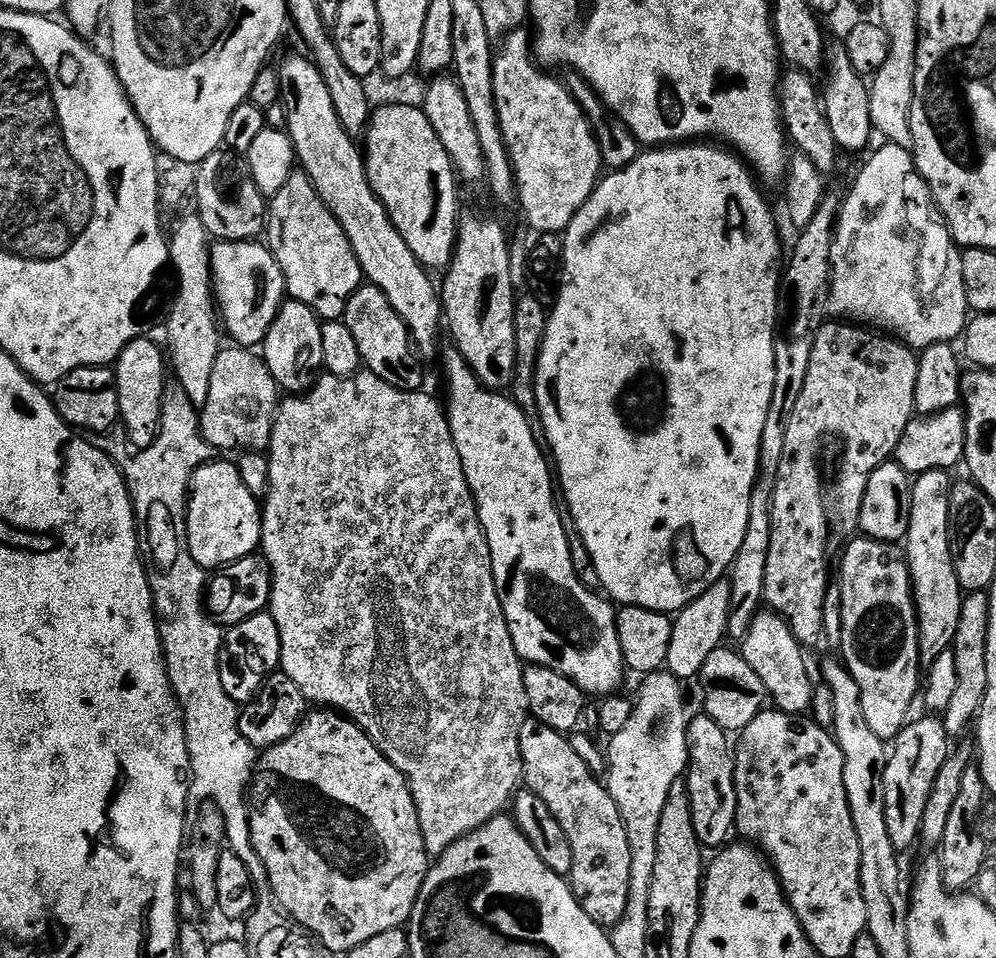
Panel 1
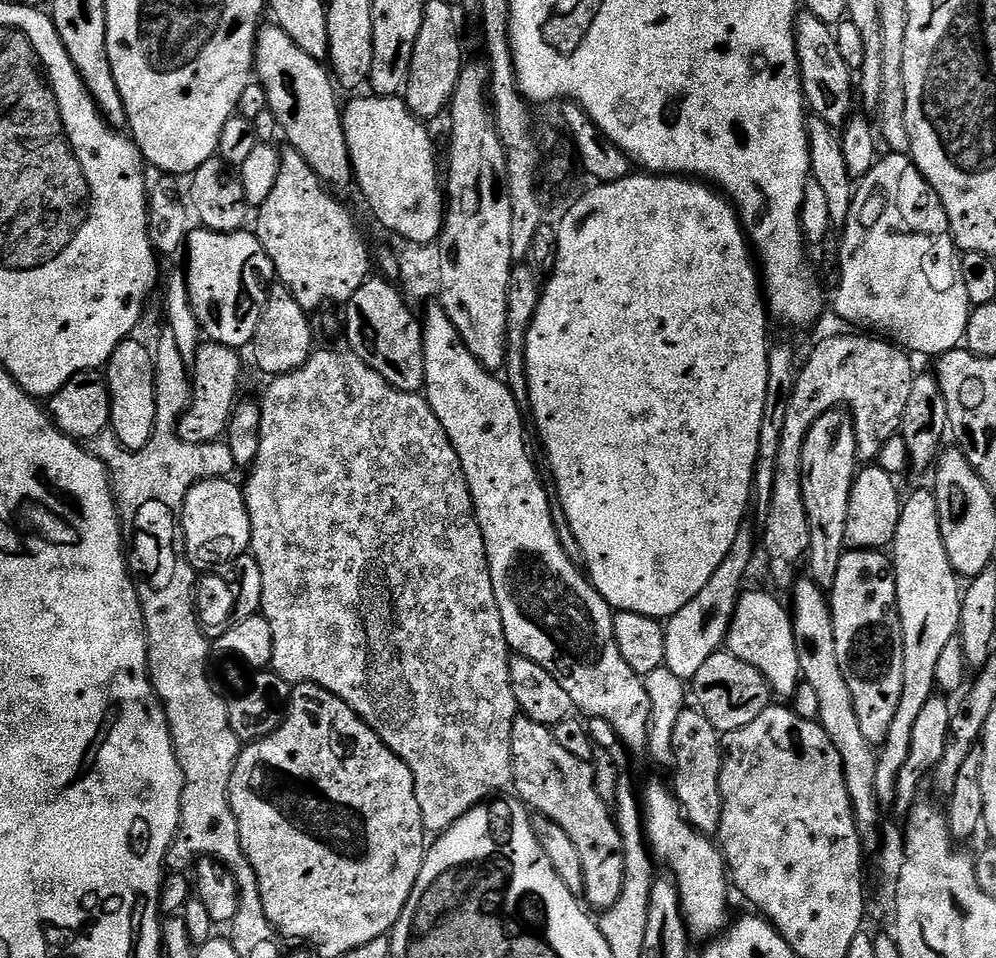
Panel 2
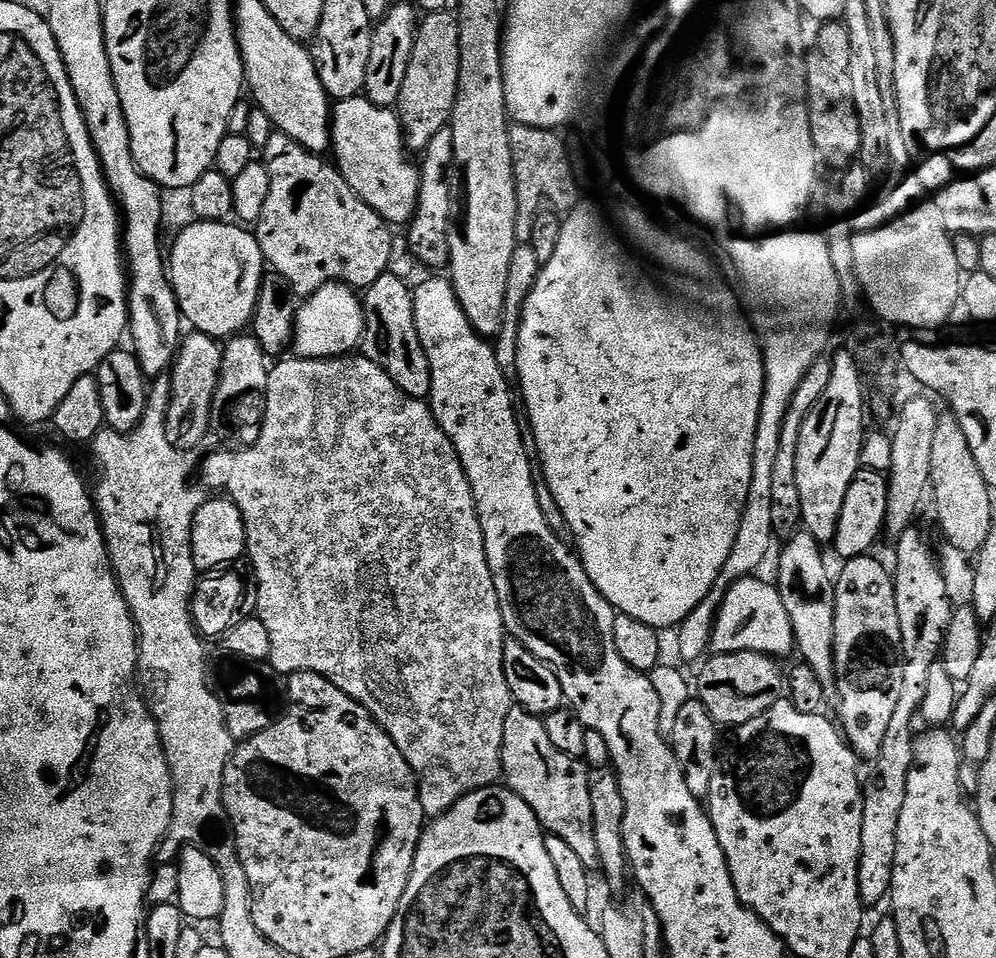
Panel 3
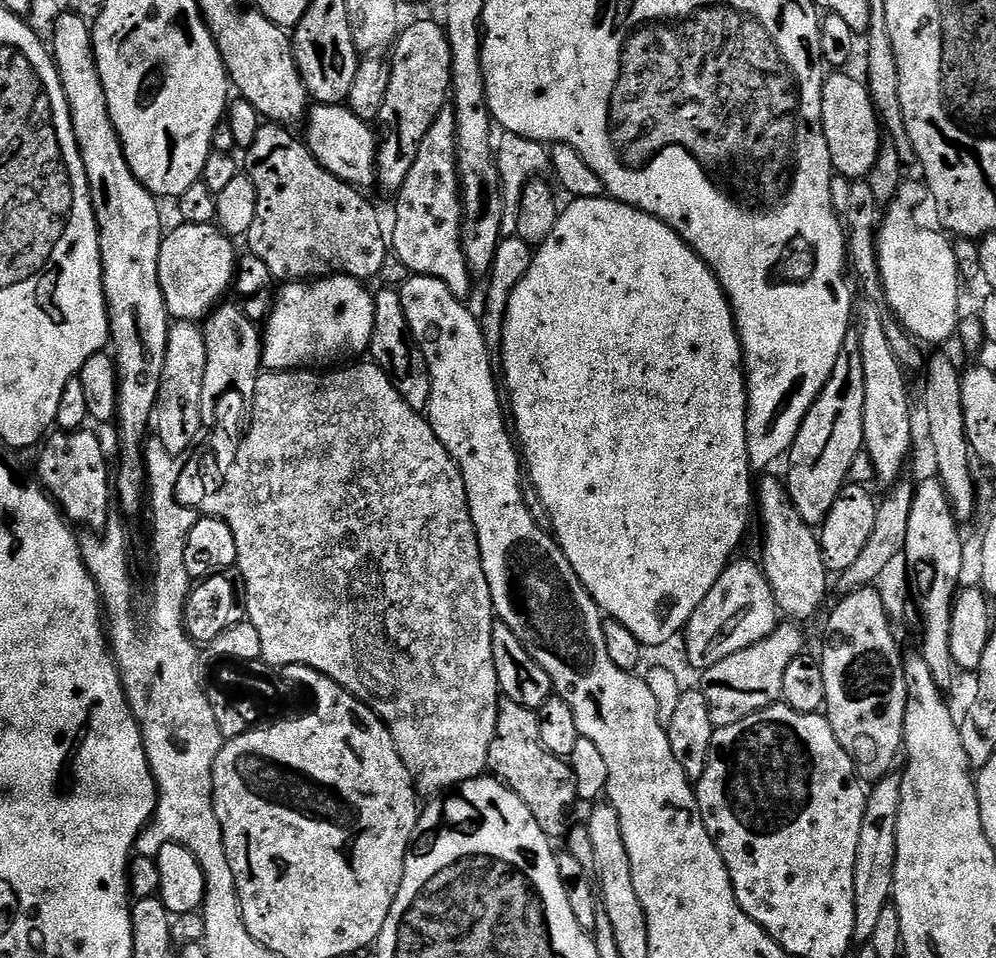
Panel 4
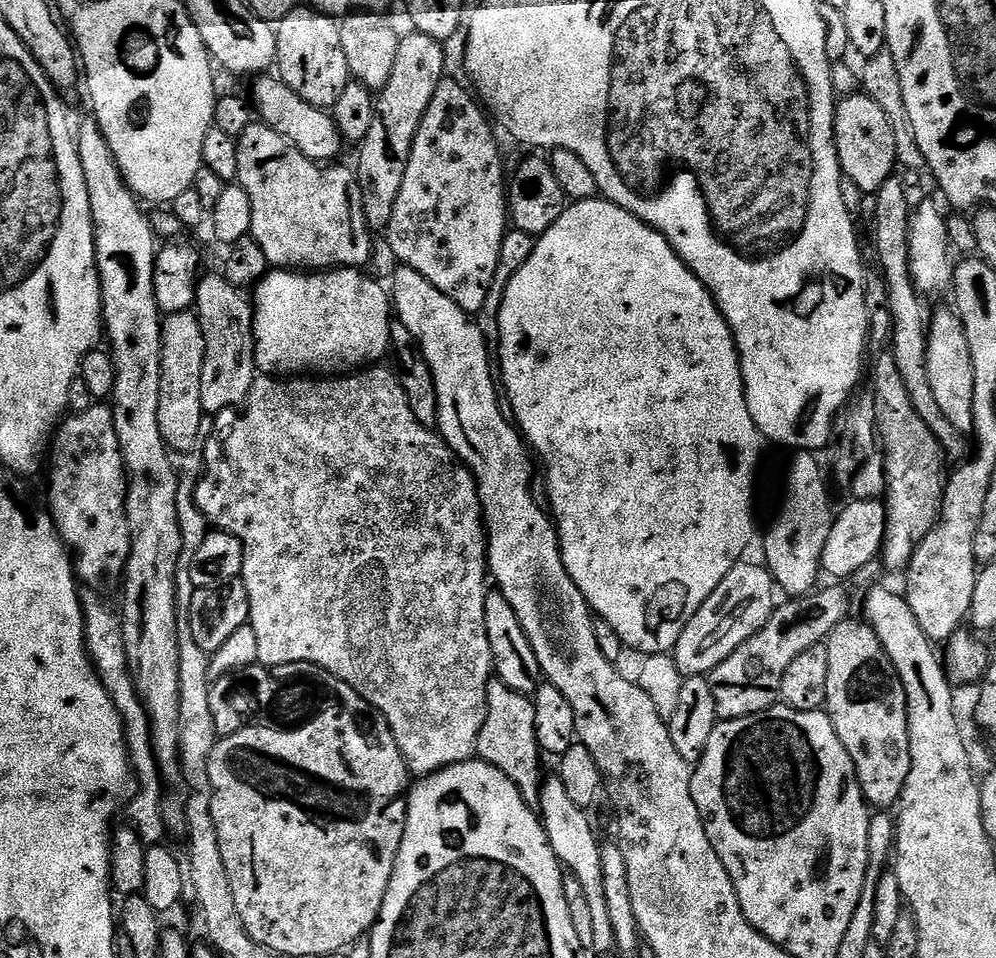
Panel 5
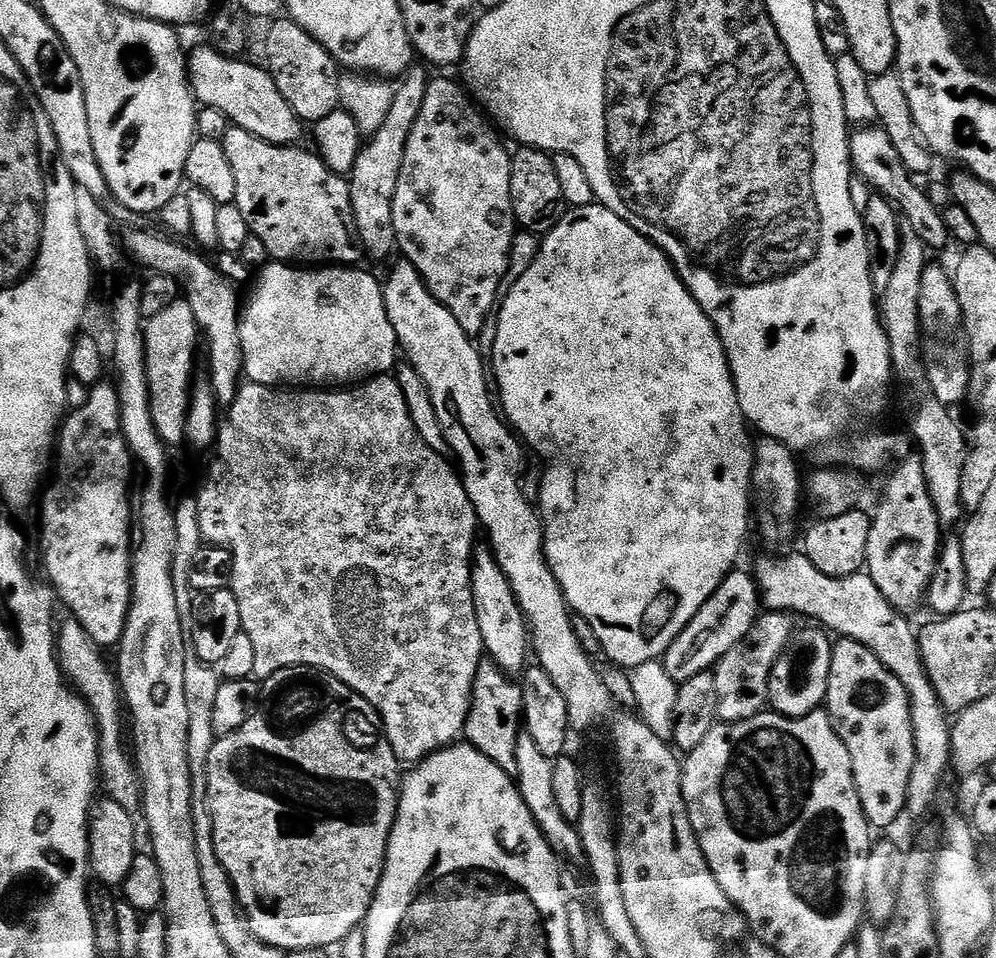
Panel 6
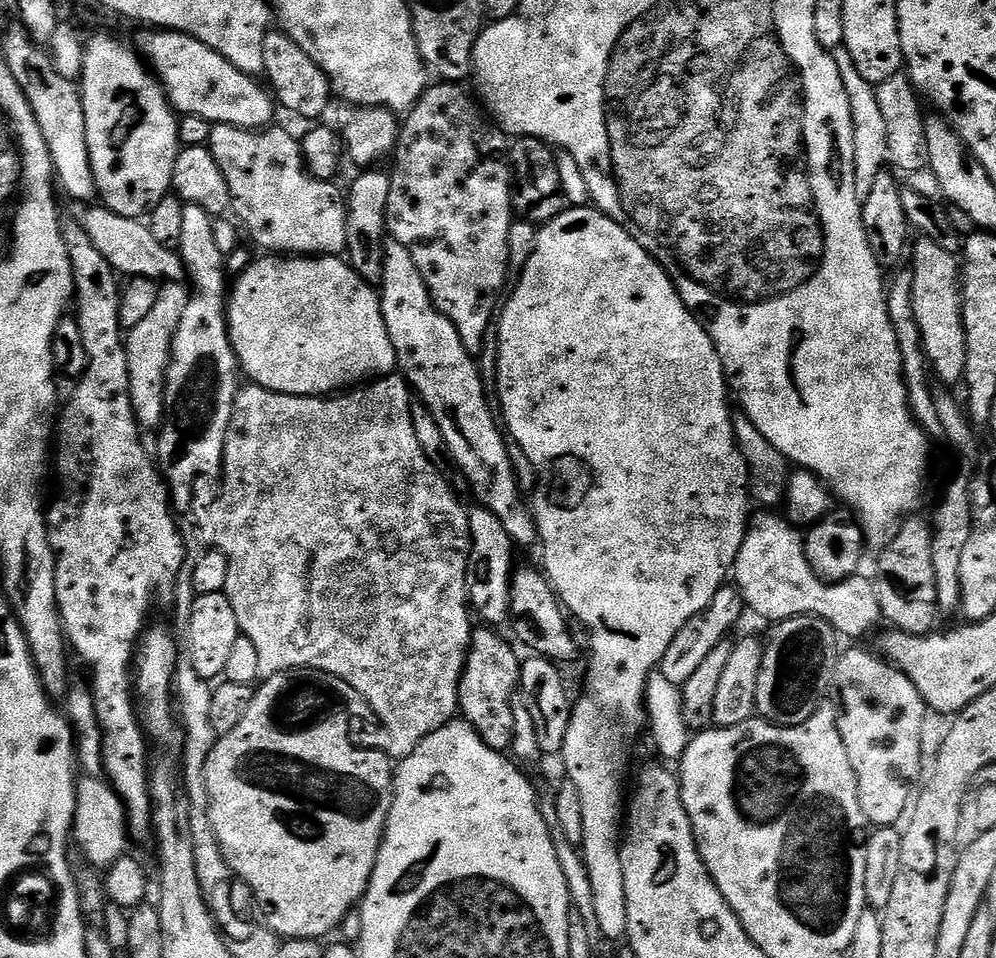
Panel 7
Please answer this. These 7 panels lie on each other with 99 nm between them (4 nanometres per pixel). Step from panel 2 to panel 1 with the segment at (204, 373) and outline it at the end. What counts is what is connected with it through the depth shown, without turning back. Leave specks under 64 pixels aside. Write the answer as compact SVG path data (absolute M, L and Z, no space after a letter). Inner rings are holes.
M221 347L211 371L210 394L204 407L199 409L200 432L212 448L224 454L228 454L231 448L264 452L272 440L276 410L281 399L282 392L276 380L253 349Z

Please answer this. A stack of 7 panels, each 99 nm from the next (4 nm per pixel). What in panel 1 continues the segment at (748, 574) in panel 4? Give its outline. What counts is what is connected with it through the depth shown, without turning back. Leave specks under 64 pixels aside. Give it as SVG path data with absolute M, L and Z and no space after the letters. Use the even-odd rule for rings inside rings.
M761 610L750 622L750 630L742 641L742 655L750 670L758 674L764 683L764 691L777 709L782 712L804 714L812 706L814 676L808 673L808 664L804 661L805 649L794 638L787 623L771 610Z

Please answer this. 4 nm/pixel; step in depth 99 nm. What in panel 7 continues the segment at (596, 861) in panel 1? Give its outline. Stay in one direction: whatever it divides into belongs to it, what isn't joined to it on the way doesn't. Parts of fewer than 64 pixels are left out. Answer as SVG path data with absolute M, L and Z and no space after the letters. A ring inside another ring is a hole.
M480 626L473 631L472 644L468 647L468 657L464 663L464 673L460 679L460 707L458 709L459 715L468 721L468 725L480 735L482 742L486 742L486 746L490 746L495 752L507 753L512 746L512 739L514 738L514 710L512 709L512 697L517 695L520 687L520 666L522 663L521 657L516 657L516 652L499 636L497 629L492 626Z

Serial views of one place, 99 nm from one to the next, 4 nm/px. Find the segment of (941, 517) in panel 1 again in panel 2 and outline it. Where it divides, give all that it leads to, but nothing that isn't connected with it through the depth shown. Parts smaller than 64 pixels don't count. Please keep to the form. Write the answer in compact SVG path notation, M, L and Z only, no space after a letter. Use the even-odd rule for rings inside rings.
M935 491L916 492L901 503L898 534L894 534L890 545L890 559L896 572L896 605L902 622L904 662L902 698L898 698L898 710L894 714L894 722L890 722L890 734L886 734L886 742L879 745L876 757L878 771L874 777L874 794L881 806L895 805L898 778L910 755L914 726L926 702L930 702L930 698L938 692L936 675L942 650L957 639L960 631L962 580L954 566L950 566L946 542L942 542Z

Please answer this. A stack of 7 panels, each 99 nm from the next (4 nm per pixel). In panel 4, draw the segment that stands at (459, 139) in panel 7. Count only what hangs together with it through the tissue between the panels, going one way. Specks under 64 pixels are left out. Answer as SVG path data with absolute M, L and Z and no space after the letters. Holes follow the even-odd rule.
M445 106L434 118L434 126L426 130L426 138L422 138L422 146L418 146L418 158L414 158L414 167L406 174L406 182L402 182L400 191L395 193L396 225L390 228L390 248L409 269L409 273L418 276L438 278L438 282L446 282L450 286L450 294L464 298L472 288L474 273L466 262L466 254L460 237L460 226L464 223L464 210L460 195L460 171L456 161L456 109Z

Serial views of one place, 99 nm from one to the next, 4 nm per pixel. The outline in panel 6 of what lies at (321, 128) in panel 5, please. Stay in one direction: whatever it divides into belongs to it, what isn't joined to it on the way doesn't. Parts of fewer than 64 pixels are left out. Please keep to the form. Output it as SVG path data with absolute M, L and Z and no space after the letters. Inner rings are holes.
M215 47L196 48L187 53L186 61L188 64L188 82L192 86L192 94L197 101L205 108L217 108L226 114L226 118L237 128L246 130L258 138L262 138L271 144L286 144L296 146L301 143L300 135L303 134L305 125L290 110L290 102L282 98L278 86L274 86L274 78L267 70L267 67L259 63L247 64L244 58L226 56Z

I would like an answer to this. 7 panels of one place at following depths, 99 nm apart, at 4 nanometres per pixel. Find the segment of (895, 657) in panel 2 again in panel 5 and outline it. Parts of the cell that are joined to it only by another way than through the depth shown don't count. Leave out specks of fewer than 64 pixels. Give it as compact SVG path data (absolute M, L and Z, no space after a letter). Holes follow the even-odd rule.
M849 618L834 626L824 649L826 711L842 746L846 746L846 754L854 762L864 799L876 810L895 809L910 774L906 690L882 650L882 642L863 619Z

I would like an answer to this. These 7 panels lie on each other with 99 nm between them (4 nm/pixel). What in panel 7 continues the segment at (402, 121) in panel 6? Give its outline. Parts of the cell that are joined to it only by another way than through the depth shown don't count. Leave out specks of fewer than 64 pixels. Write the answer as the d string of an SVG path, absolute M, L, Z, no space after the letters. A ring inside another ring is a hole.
M364 170L352 184L352 189L347 189L346 203L348 206L348 217L346 218L346 246L348 251L346 259L352 265L352 269L360 275L366 283L379 286L384 273L384 241L388 231L388 215L386 206L390 202L390 175L387 171Z

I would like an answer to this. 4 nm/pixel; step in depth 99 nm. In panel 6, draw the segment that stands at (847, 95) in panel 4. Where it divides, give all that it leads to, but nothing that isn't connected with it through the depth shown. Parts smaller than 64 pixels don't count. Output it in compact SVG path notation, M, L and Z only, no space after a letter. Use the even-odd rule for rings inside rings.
M864 126L851 133L848 141L852 155L852 167L855 175L860 176L869 184L873 193L879 194L891 203L902 217L903 223L908 224L922 238L925 249L944 248L950 244L946 230L943 211L919 188L912 173L902 166L902 157L894 150L894 142L890 142L890 134L879 126Z

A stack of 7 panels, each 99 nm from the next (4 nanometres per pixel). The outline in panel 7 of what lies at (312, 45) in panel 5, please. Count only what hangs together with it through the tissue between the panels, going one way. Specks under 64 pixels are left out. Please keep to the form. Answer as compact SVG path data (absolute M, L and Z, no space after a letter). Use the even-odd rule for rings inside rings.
M281 30L269 31L266 42L262 42L262 62L266 84L275 103L283 111L285 108L304 120L312 120L308 122L319 121L327 104L334 99L334 93L328 76L319 68L318 63Z

